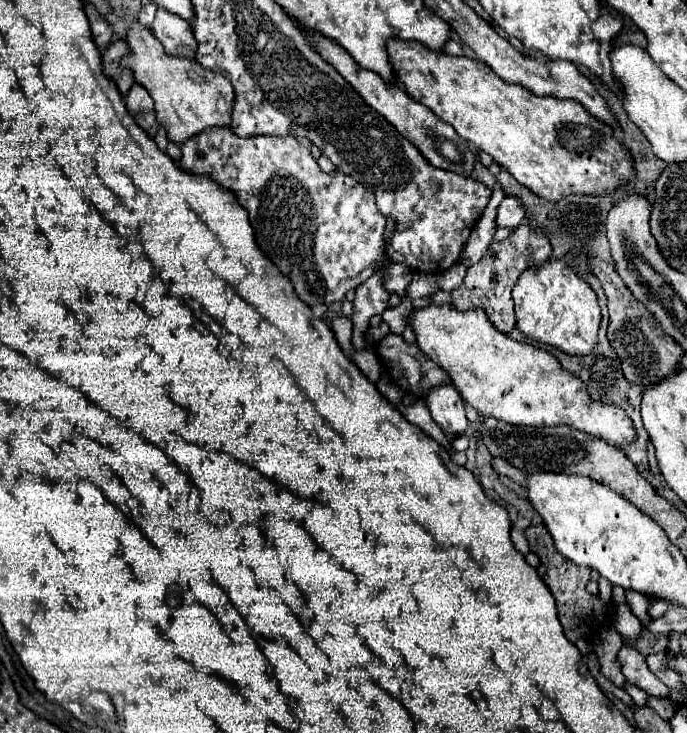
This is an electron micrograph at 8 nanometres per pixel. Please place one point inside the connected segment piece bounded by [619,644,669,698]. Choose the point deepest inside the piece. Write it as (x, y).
(635, 668)

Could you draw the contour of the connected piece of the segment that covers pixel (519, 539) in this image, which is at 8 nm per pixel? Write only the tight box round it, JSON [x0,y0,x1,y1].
[511,528,529,554]

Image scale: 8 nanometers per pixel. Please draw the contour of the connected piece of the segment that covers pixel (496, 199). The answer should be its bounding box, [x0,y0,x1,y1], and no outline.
[461,188,506,266]

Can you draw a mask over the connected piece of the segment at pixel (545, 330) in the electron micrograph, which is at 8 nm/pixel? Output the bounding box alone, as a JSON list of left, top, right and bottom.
[513,260,601,356]

